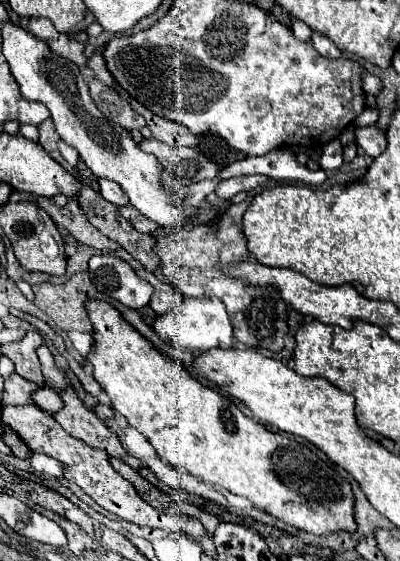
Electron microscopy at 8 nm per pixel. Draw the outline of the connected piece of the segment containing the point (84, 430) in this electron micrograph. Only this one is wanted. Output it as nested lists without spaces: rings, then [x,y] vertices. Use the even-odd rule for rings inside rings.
[[[67,387],[67,391],[63,393],[63,401],[65,401],[65,407],[59,413],[55,413],[53,417],[69,435],[89,443],[95,449],[105,451],[111,457],[123,459],[133,469],[139,469],[143,465],[141,459],[129,455],[123,449],[119,437],[103,421],[99,421],[91,409],[87,409],[79,401],[79,397],[75,395],[75,391],[71,387]]]

